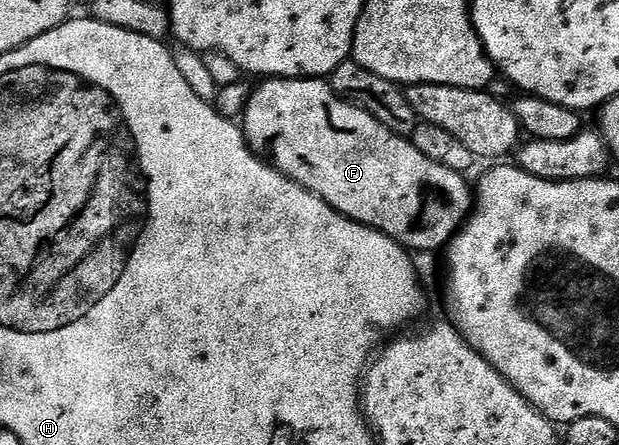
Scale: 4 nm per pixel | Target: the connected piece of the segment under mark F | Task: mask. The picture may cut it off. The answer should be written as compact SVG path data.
M266 78L259 84L262 85L250 93L240 127L251 150L280 174L324 198L342 216L383 232L415 253L445 249L458 235L473 209L475 197L471 181L469 184L463 173L448 170L448 166L440 166L440 162L432 162L432 158L420 154L413 139L398 136L388 126L376 122L372 114L341 100L325 79Z

